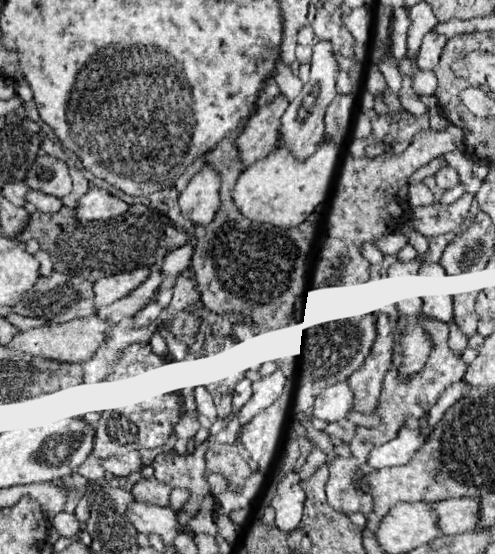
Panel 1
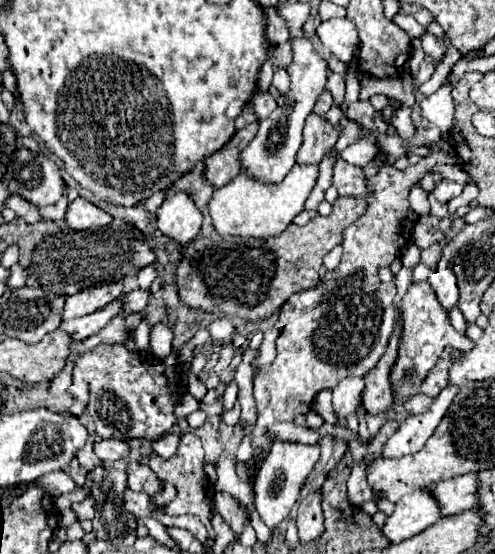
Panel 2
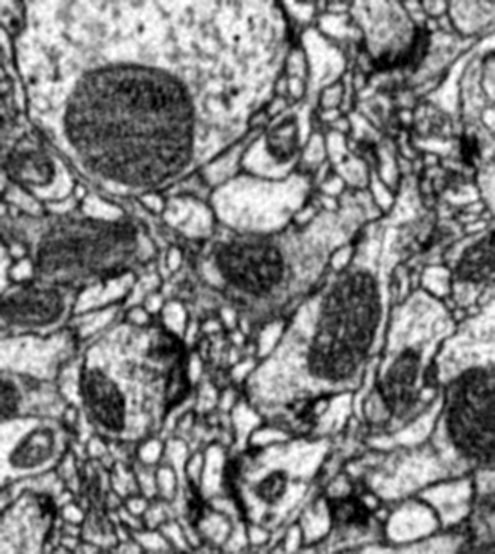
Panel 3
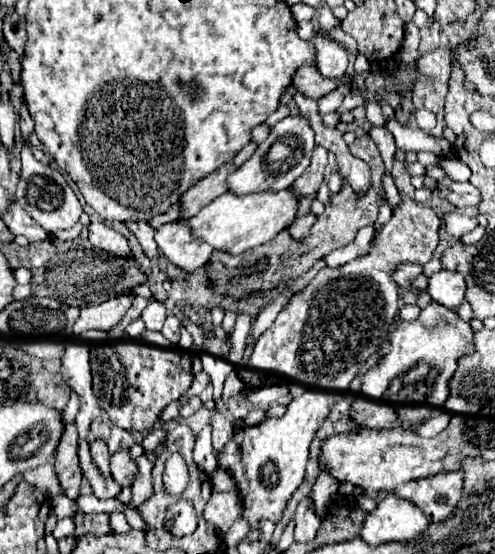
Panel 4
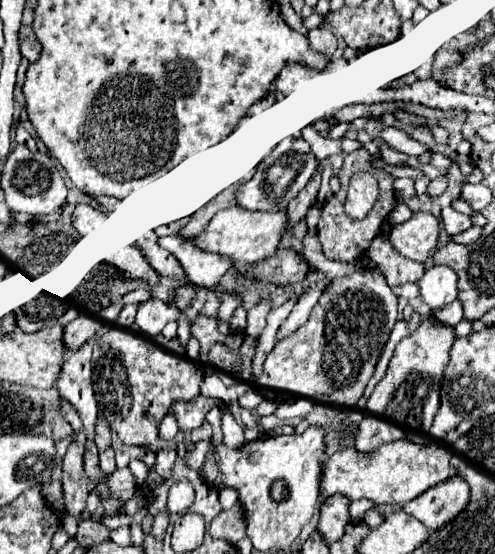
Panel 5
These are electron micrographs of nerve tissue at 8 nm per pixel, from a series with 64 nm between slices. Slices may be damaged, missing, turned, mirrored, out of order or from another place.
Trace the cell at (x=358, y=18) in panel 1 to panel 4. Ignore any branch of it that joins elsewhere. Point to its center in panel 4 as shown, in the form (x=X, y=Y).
(x=327, y=20)

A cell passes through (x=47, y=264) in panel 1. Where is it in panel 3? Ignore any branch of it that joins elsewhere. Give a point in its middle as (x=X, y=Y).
(x=24, y=271)

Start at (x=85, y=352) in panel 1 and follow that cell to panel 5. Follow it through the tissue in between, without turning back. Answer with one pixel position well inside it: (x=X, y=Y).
(x=36, y=361)

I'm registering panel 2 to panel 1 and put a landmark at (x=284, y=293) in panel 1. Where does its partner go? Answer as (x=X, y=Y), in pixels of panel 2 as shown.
(x=267, y=300)

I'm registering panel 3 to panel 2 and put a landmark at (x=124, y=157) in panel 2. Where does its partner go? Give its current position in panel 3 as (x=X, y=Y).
(x=135, y=153)

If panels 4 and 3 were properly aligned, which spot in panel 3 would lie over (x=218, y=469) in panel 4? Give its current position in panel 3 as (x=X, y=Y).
(x=209, y=488)

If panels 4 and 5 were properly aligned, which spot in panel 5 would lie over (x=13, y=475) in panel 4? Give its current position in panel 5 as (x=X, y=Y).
(x=22, y=492)

